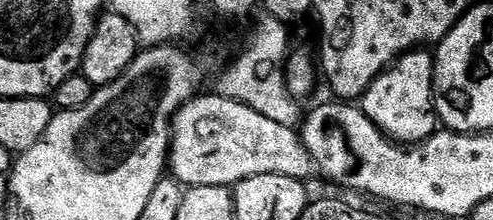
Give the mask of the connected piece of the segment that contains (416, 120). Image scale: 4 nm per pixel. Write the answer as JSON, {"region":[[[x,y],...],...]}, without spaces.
{"region":[[[416,48],[395,59],[364,92],[361,109],[392,142],[414,144],[436,133],[440,121],[435,112],[435,59],[432,51]]]}

